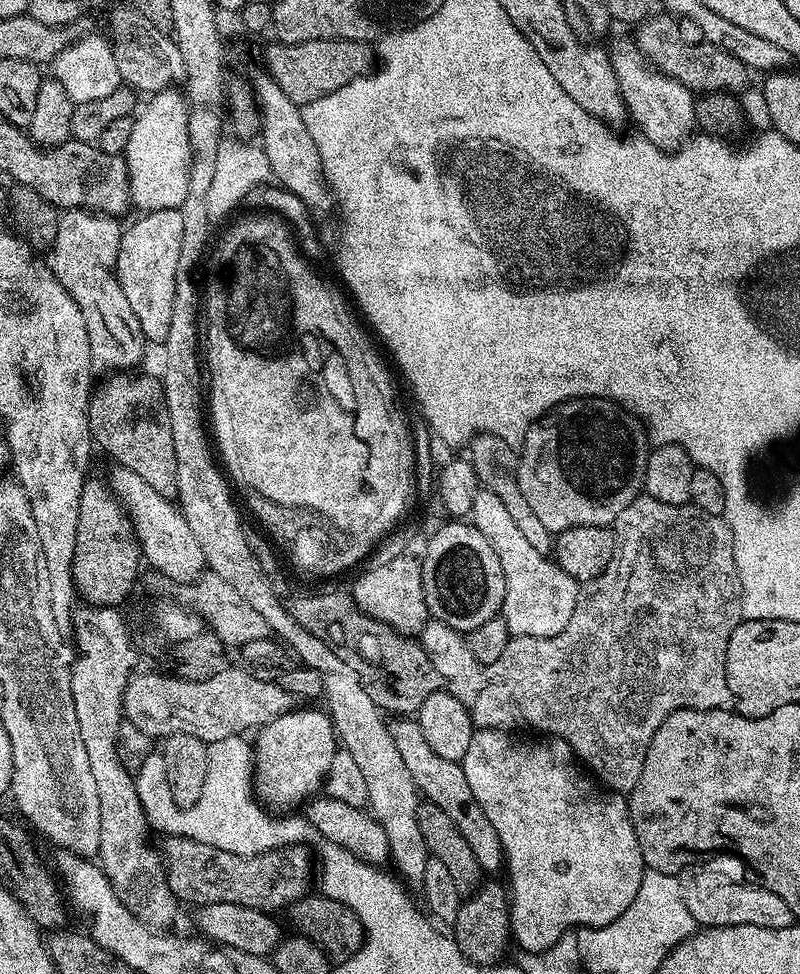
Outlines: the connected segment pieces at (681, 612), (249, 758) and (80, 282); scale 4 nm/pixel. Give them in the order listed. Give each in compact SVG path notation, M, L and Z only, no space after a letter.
M647 494L630 502L622 514L618 514L614 525L616 533L616 553L606 566L606 570L598 578L587 581L582 592L585 597L592 596L592 612L588 608L576 607L570 614L570 622L566 622L566 630L562 634L550 638L530 638L529 636L513 636L506 646L502 658L498 662L487 665L484 673L484 685L478 698L470 706L473 725L480 728L498 728L501 730L520 730L516 728L533 728L533 733L547 734L549 737L565 740L573 753L580 756L592 767L593 777L601 776L607 787L617 794L631 793L638 782L638 774L642 774L642 766L646 758L646 750L650 746L650 738L674 714L683 708L719 708L729 699L726 682L726 646L730 642L730 634L740 625L742 613L742 586L738 566L734 562L734 538L727 520L723 515L715 516L703 512L702 509L686 504L667 504L658 502Z
M243 735L231 736L230 738L222 738L218 742L208 745L208 757L210 758L210 770L206 770L206 786L202 790L202 794L195 800L194 803L181 806L176 803L175 798L170 794L170 782L166 782L166 762L164 761L163 755L156 754L156 756L148 756L144 760L144 765L140 768L140 773L135 773L134 779L136 782L136 789L138 790L138 798L142 802L142 810L148 818L149 825L153 829L156 828L160 831L160 834L164 836L185 836L191 840L197 840L198 842L206 842L206 846L214 846L218 850L226 850L230 854L238 854L239 856L257 856L260 852L269 852L275 848L287 848L290 844L303 844L309 843L308 839L314 836L314 829L311 824L308 823L307 819L303 815L292 816L296 814L288 814L285 820L279 820L279 815L273 814L261 801L258 799L256 789L254 787L254 748L251 743L248 744L244 741Z
M68 210L61 215L60 225L58 226L58 238L54 238L52 247L50 249L50 267L52 273L58 278L58 282L70 294L70 298L74 298L74 302L78 306L78 310L82 310L82 318L86 322L86 334L90 338L90 354L92 355L93 369L104 371L104 374L112 374L117 370L132 370L136 367L135 364L139 362L144 356L144 347L146 341L142 334L142 326L138 324L138 318L134 314L134 310L130 310L130 302L126 302L126 294L122 294L122 286L116 278L116 263L118 262L118 250L120 249L120 237L122 235L121 221L114 216L105 216L98 212L89 212L87 210Z

